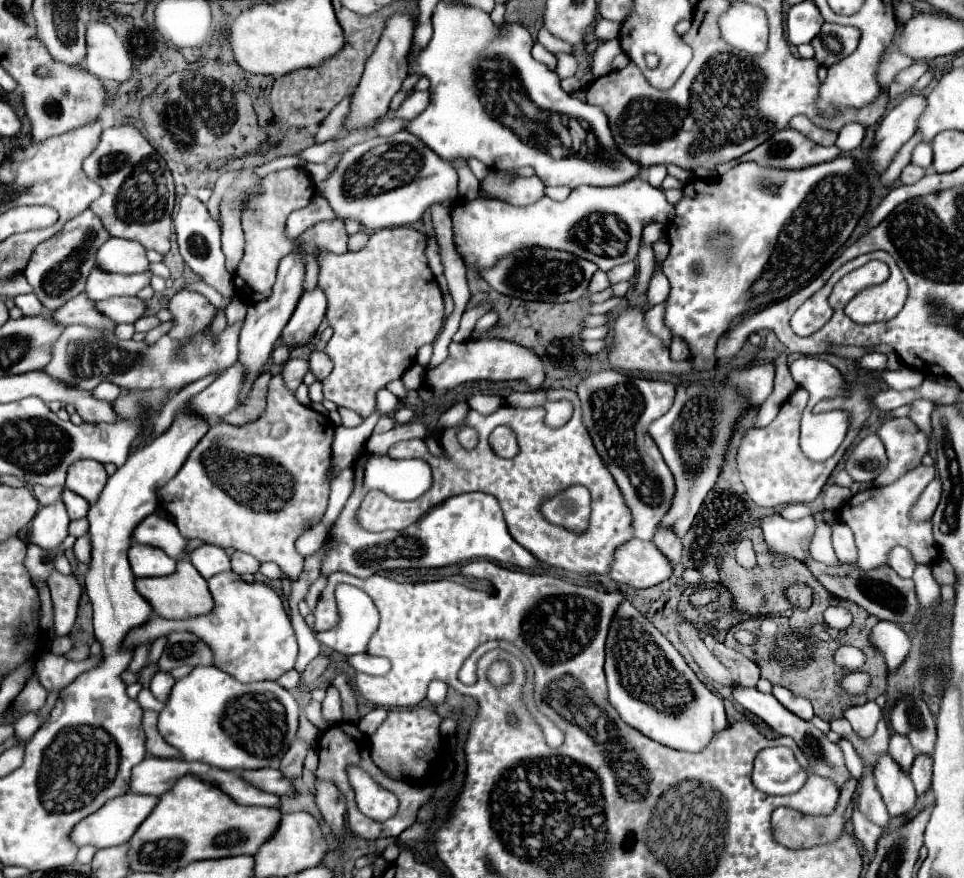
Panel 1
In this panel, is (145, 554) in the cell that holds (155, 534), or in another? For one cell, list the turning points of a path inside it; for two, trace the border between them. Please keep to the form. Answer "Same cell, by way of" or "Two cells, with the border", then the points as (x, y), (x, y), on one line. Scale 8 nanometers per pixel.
Two cells, with the border (133, 542), (144, 545), (152, 545), (152, 547), (163, 549), (164, 553), (166, 553), (168, 557), (173, 558), (173, 560), (176, 560), (177, 562)

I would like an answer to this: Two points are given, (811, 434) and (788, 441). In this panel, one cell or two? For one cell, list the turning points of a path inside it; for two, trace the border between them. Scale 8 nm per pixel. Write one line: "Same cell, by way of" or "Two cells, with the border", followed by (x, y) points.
Two cells, with the border (801, 448), (799, 446), (799, 436), (801, 433), (801, 431), (799, 430), (800, 420), (802, 418), (803, 412), (805, 411), (805, 408), (808, 407)

